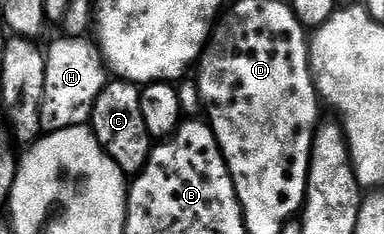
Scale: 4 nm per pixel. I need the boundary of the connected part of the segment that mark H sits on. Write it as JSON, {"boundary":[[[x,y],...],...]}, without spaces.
{"boundary":[[[61,36],[45,52],[43,100],[40,102],[42,133],[86,125],[91,119],[94,100],[109,81],[109,70],[100,47],[88,37]]]}

